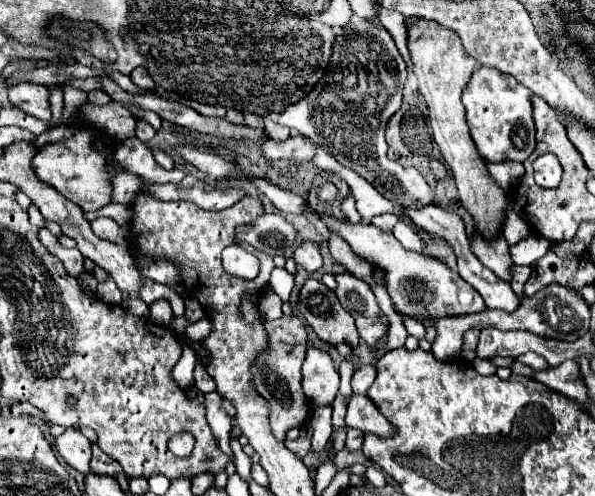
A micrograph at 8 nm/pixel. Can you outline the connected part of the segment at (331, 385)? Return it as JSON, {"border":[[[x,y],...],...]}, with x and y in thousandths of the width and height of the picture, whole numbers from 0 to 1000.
{"border":[[[524,696],[509,730],[509,790],[529,815],[556,815],[570,786],[570,750],[560,722]]]}

